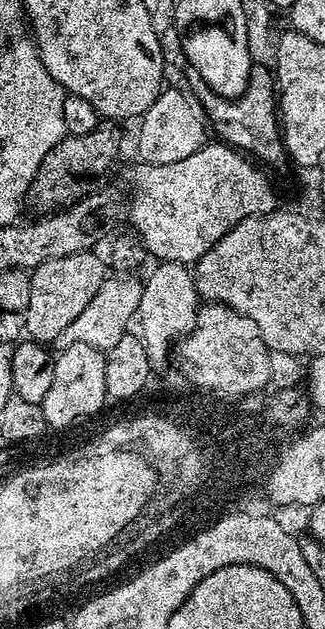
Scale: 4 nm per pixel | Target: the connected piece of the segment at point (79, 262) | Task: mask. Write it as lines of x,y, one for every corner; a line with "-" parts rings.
85,250
79,254
69,254
48,260
40,264
30,274
30,291
28,292
28,312
26,313
25,333
35,342
53,343
84,312
88,300
96,296
102,279
108,270
97,258
97,253

